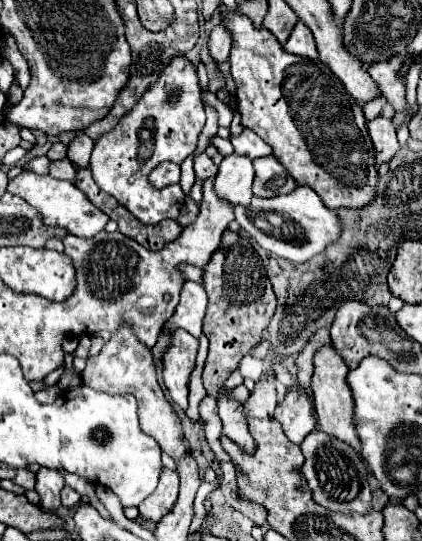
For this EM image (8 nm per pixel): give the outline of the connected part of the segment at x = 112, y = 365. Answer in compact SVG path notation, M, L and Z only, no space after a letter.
M129 329L115 331L111 341L99 351L99 355L87 359L87 367L81 373L81 379L85 385L89 385L97 391L103 391L103 393L135 395L135 399L139 403L139 425L141 425L143 433L151 435L159 443L161 451L165 455L169 455L173 461L183 461L189 455L181 419L179 419L175 407L165 399L165 393L157 383L153 355Z

